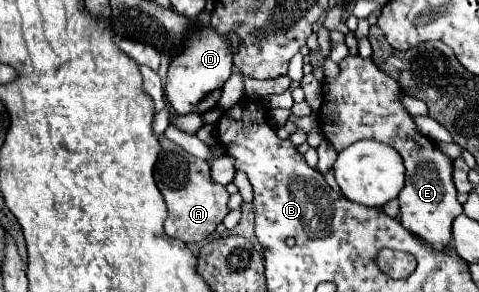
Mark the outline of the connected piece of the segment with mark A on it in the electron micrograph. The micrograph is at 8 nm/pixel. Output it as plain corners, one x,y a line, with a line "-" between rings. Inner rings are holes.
165,134
159,136
159,142
163,150
155,164
155,182
169,208
169,216
165,220
165,234
185,244
203,242
229,214
229,192
225,190
225,186
211,180
209,162
191,156
181,146
173,144

